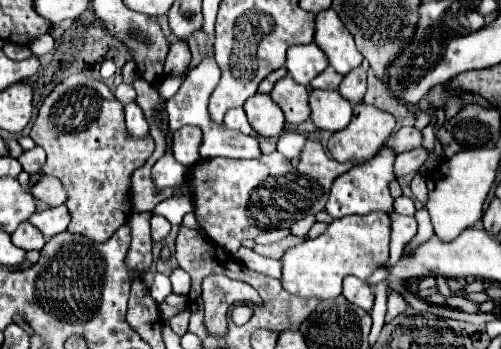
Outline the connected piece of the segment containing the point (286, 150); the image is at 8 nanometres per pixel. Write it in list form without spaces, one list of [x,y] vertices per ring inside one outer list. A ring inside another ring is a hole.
[[[285,132],[277,142],[277,150],[287,158],[297,158],[305,144],[305,136],[299,132]]]

